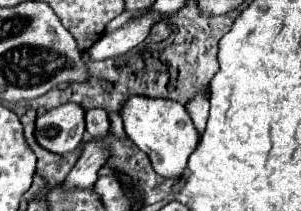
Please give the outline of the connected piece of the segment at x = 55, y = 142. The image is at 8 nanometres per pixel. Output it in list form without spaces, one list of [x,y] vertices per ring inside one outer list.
[[[63,104],[47,110],[35,122],[37,142],[55,154],[75,150],[85,134],[85,110],[79,104]]]

